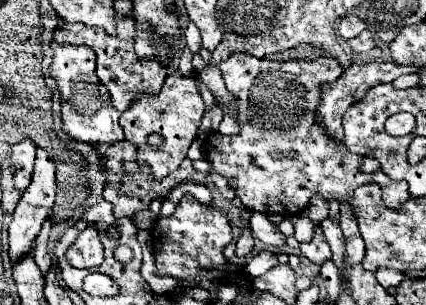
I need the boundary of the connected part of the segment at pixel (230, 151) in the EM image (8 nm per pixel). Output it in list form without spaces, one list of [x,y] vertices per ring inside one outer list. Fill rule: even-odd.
[[[238,52],[218,68],[222,70],[226,88],[236,96],[240,132],[234,136],[212,132],[206,138],[206,158],[214,172],[228,182],[236,182],[236,196],[248,210],[292,216],[308,206],[314,192],[320,192],[326,200],[336,198],[340,202],[350,200],[354,190],[366,182],[382,186],[384,204],[388,208],[400,208],[400,204],[410,198],[404,180],[388,180],[382,172],[362,172],[362,156],[348,152],[342,142],[334,140],[328,130],[316,122],[322,86],[334,84],[342,74],[338,60],[320,56],[314,60],[274,62]],[[268,122],[276,128],[268,130]]]

